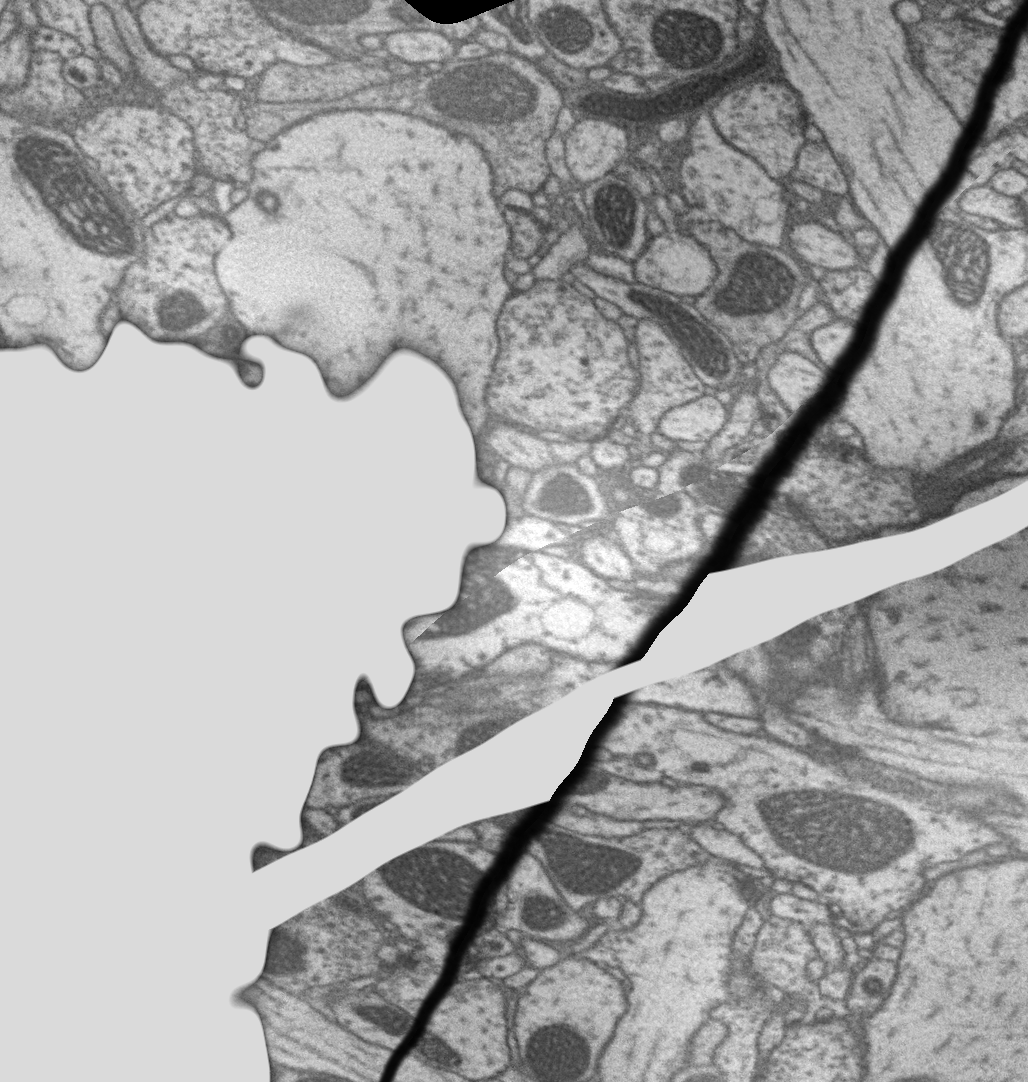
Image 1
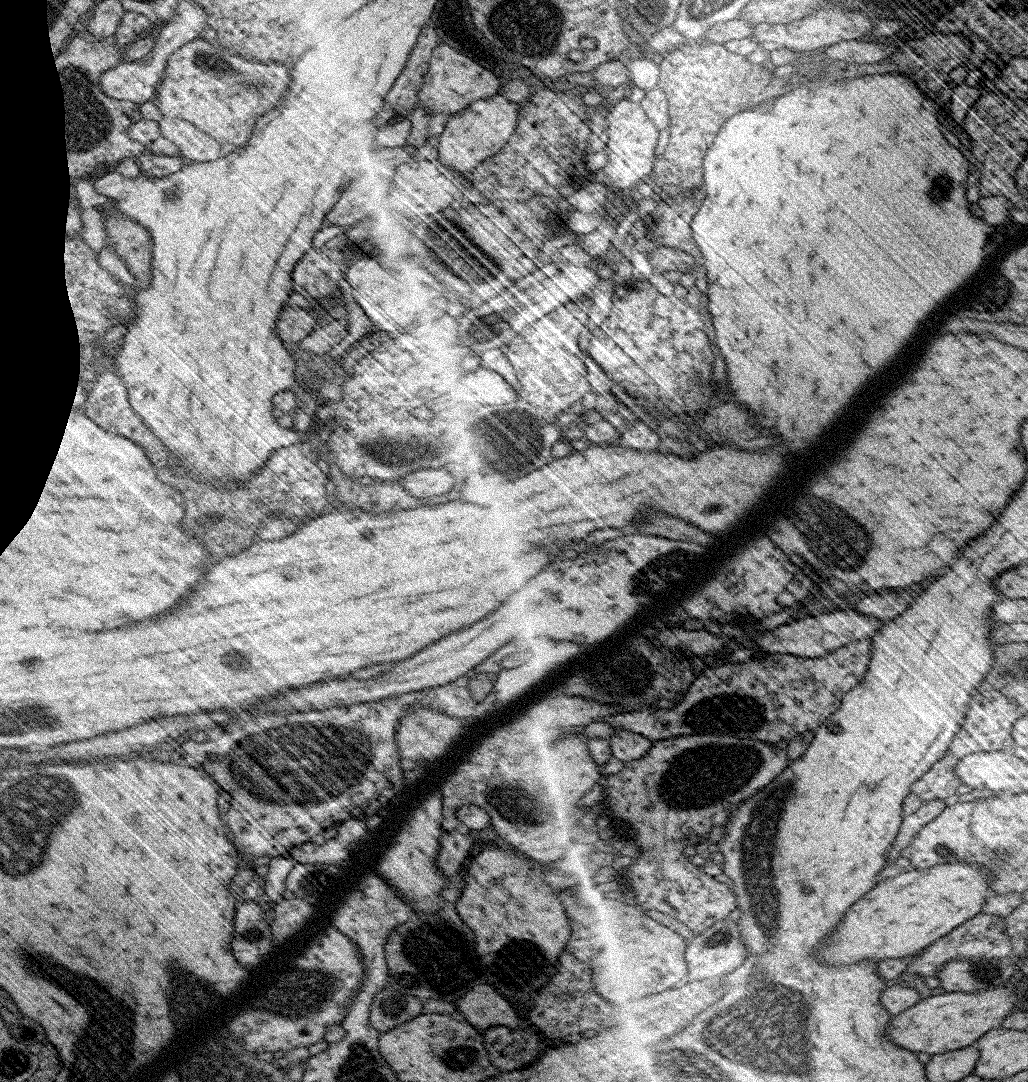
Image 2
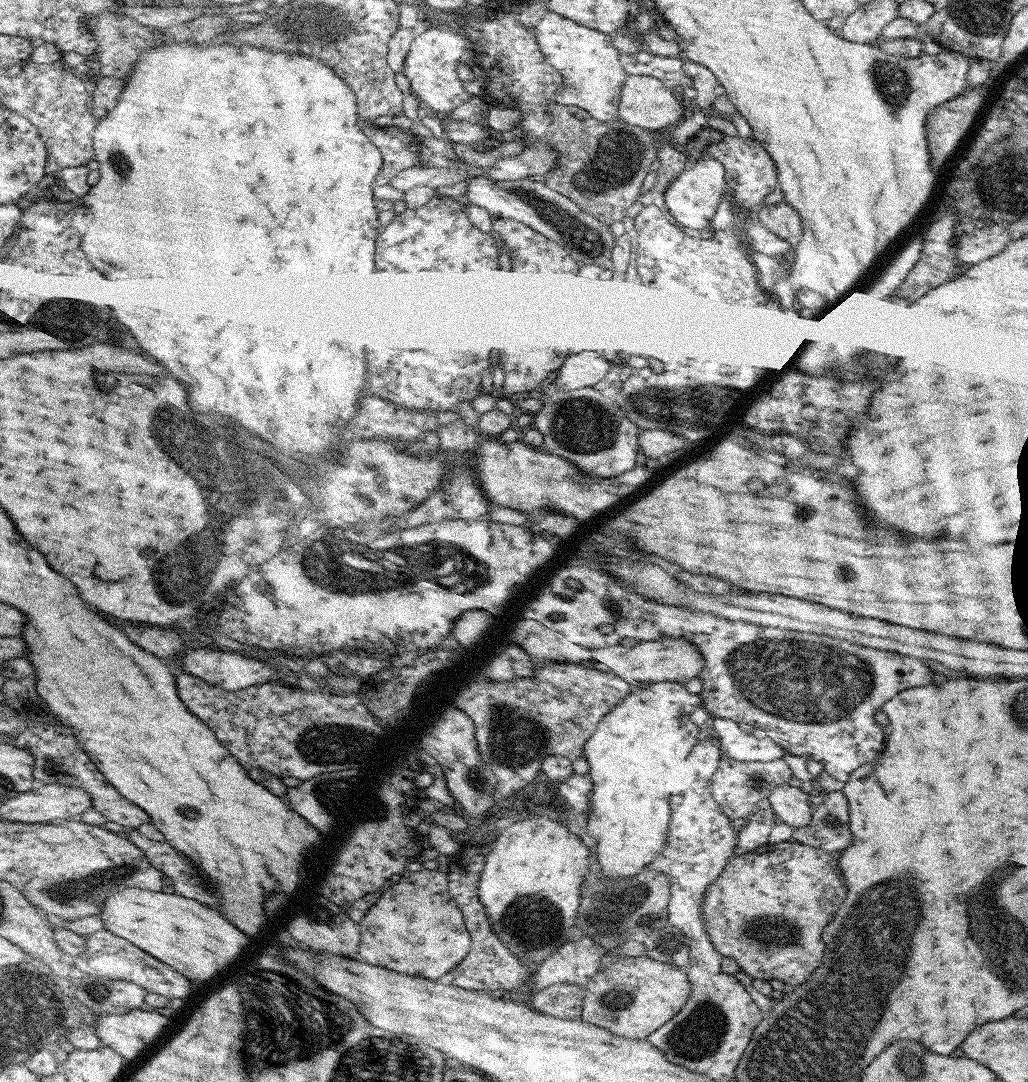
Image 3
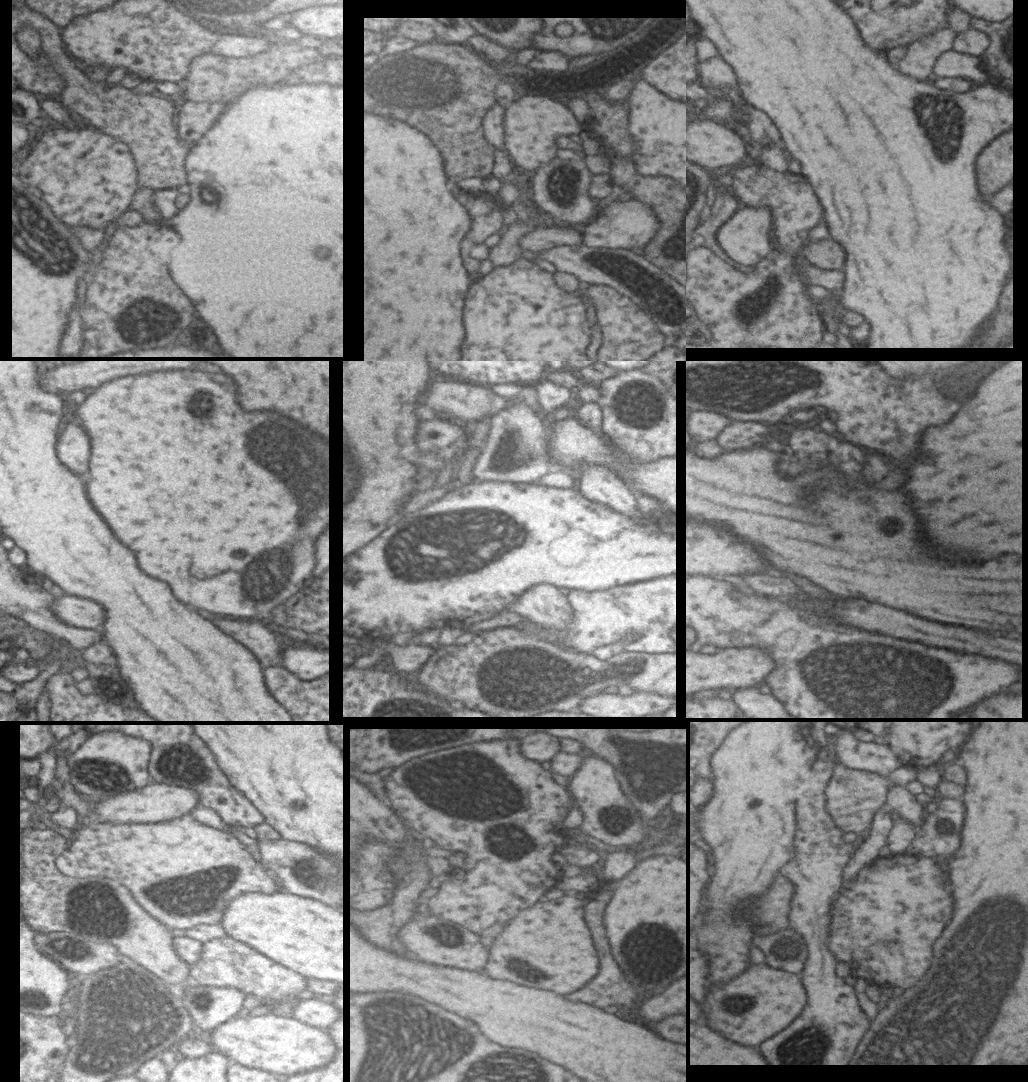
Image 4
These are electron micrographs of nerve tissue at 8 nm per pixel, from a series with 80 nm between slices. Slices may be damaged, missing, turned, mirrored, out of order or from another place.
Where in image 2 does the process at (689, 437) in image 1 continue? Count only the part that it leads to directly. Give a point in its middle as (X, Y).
(481, 387)

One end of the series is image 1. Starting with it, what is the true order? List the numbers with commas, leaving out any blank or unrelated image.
1, 4, 3, 2

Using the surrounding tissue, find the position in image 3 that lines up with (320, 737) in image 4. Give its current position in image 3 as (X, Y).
(206, 747)

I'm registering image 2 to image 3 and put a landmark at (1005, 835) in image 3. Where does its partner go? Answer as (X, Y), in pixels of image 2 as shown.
(114, 930)

